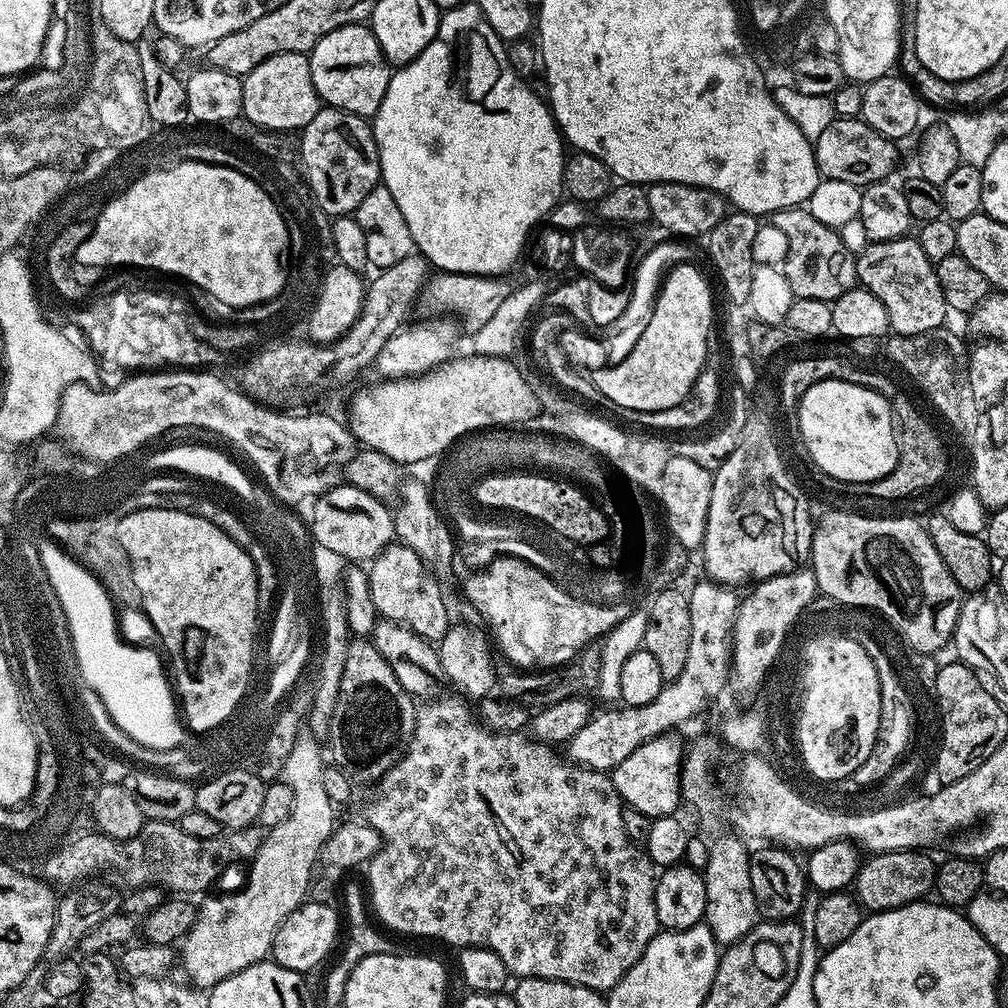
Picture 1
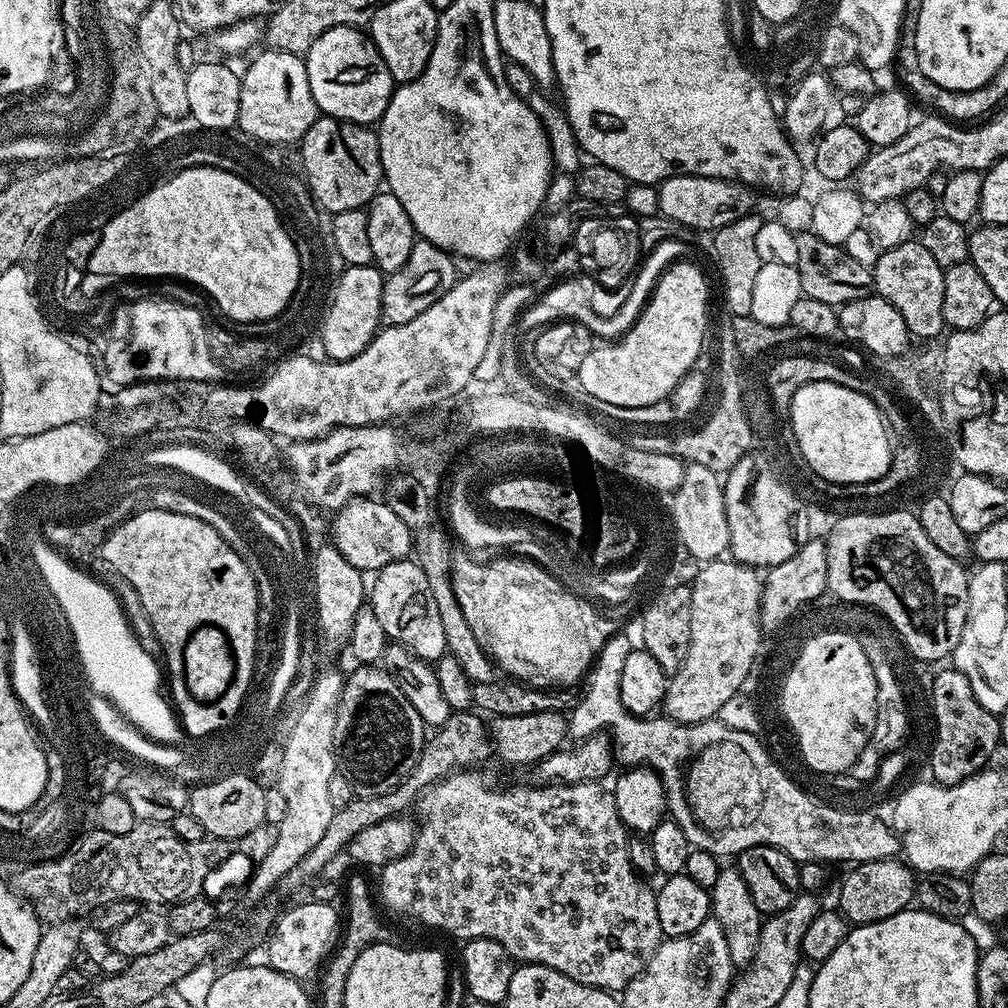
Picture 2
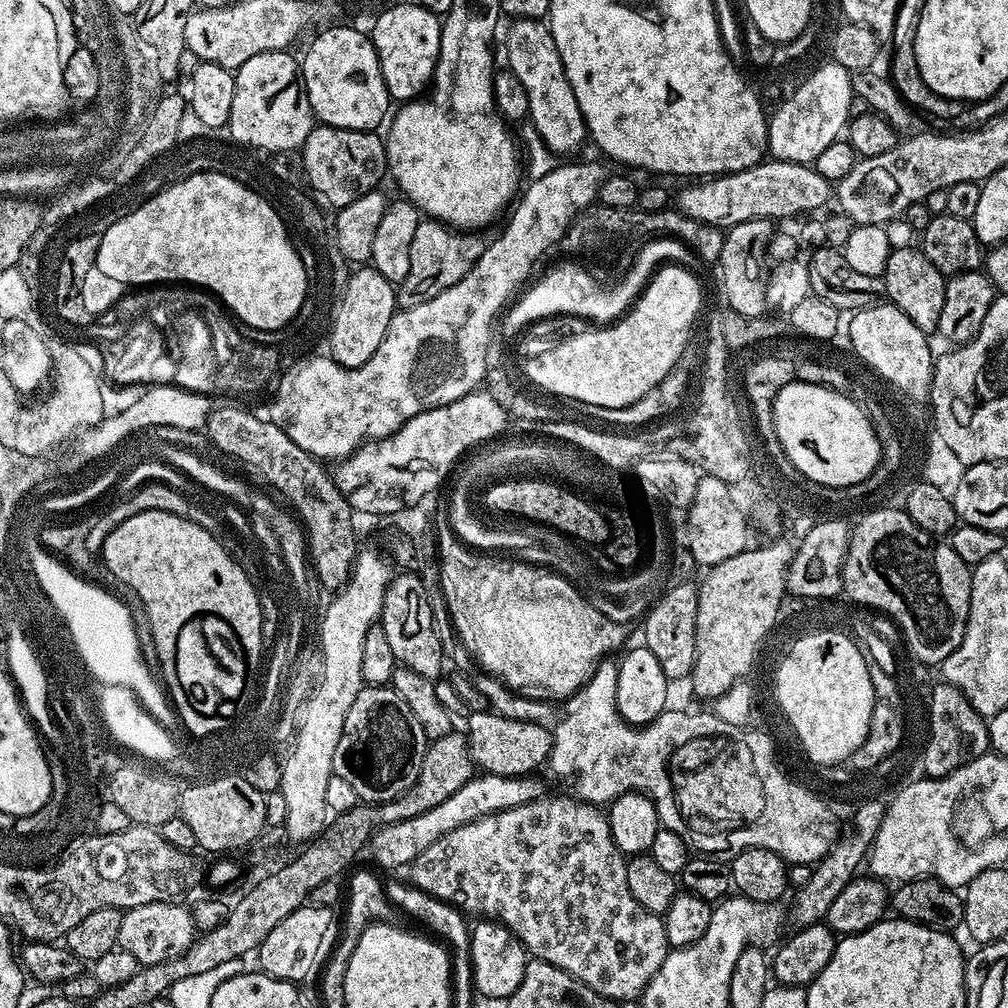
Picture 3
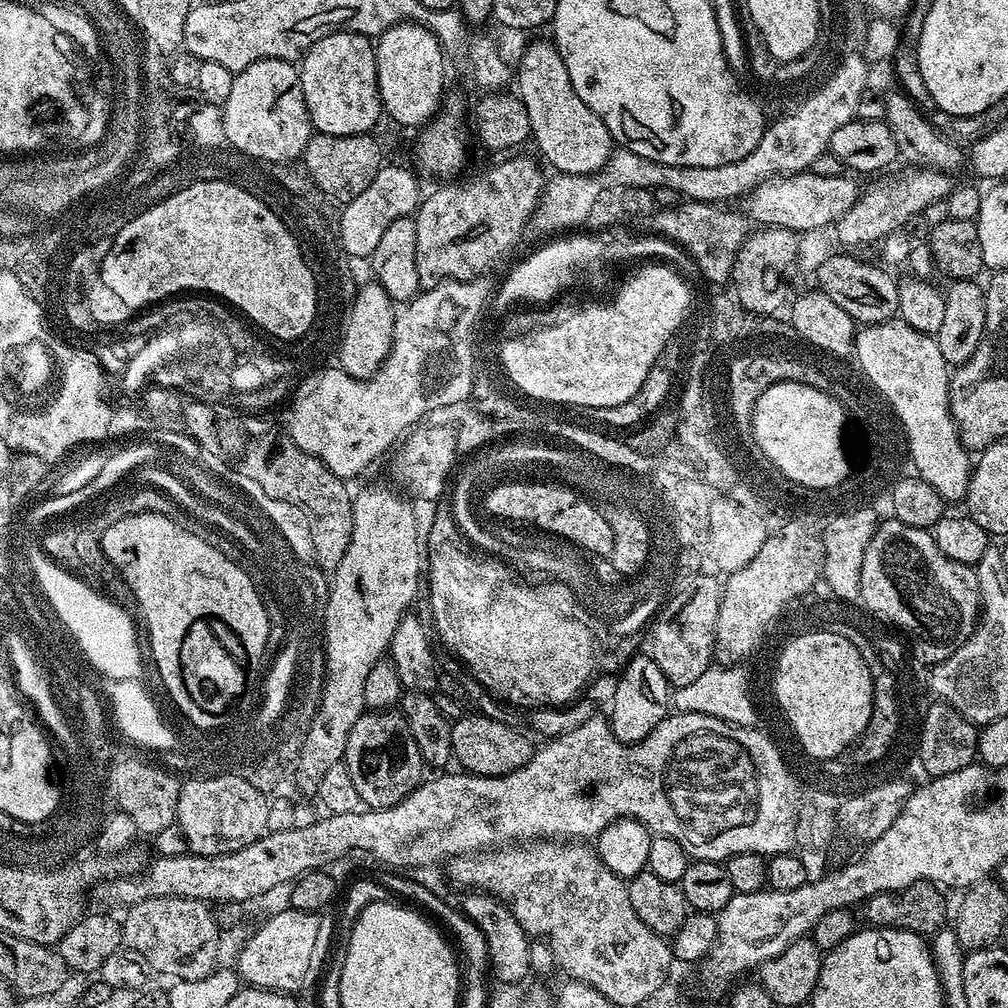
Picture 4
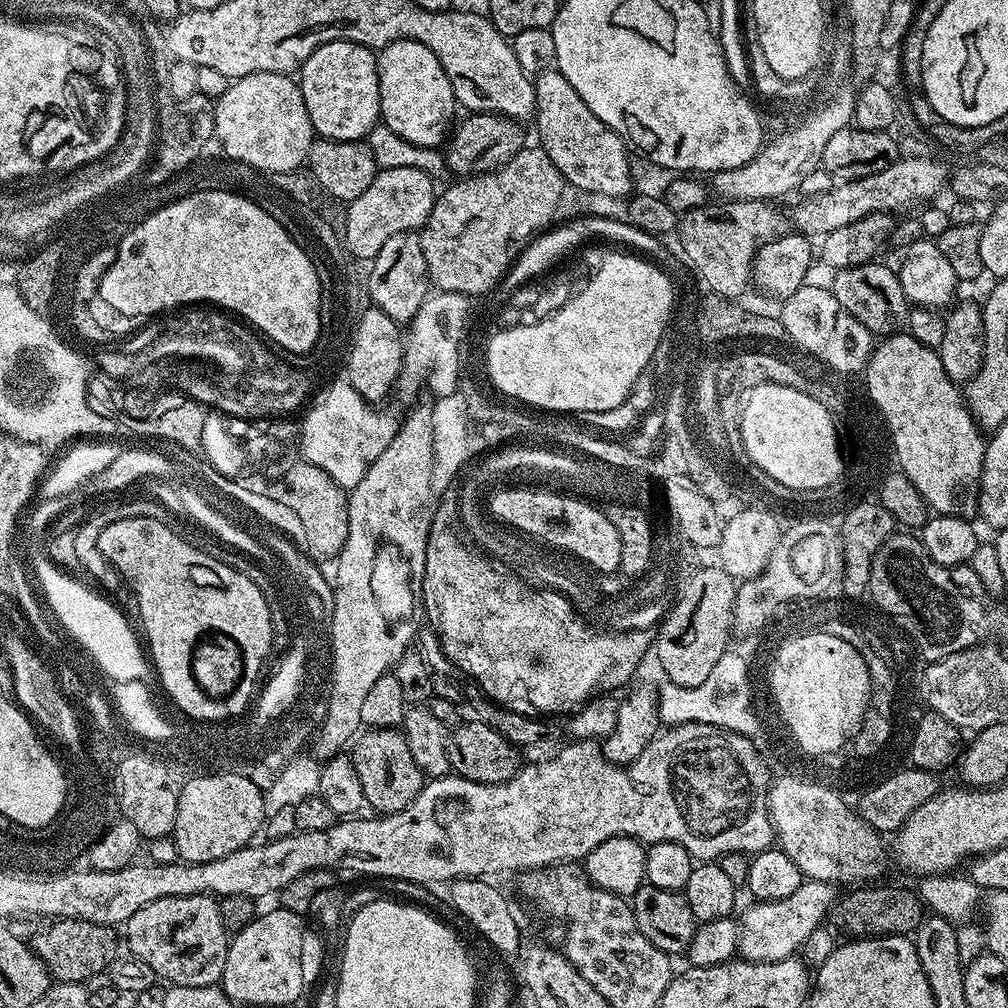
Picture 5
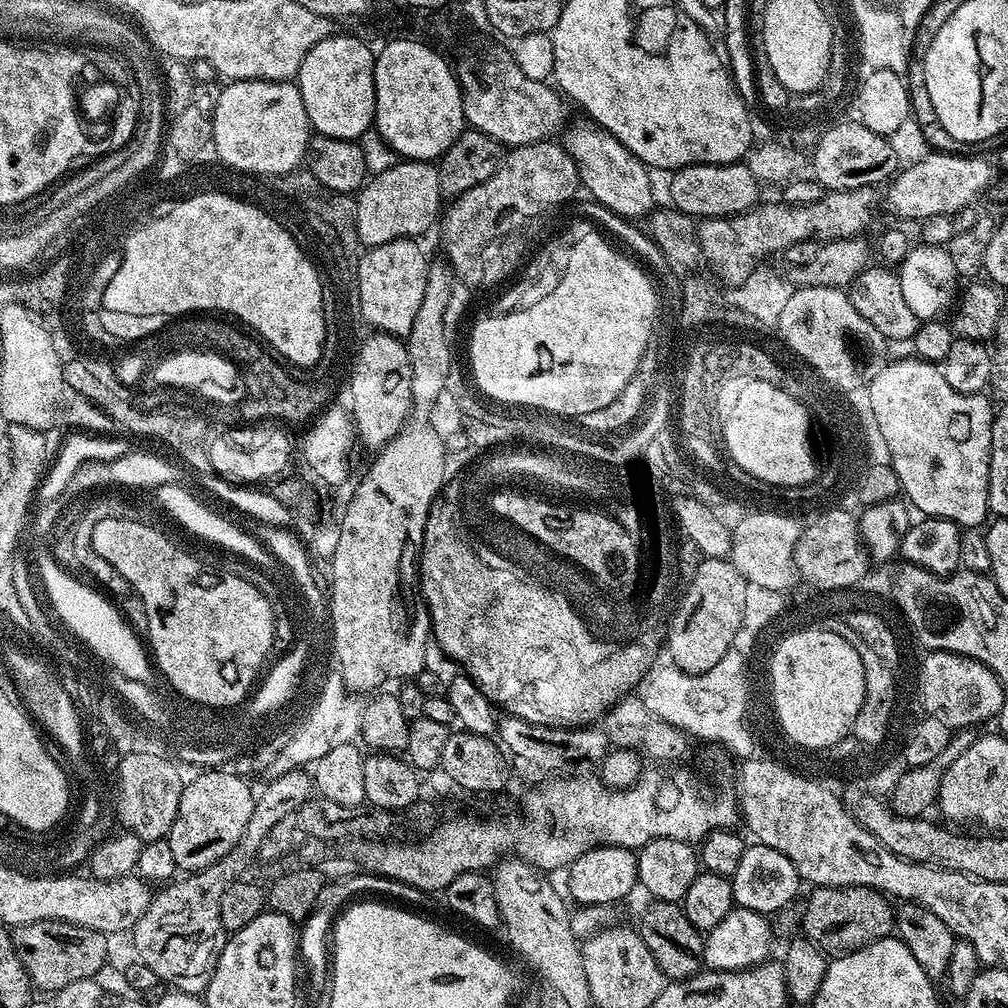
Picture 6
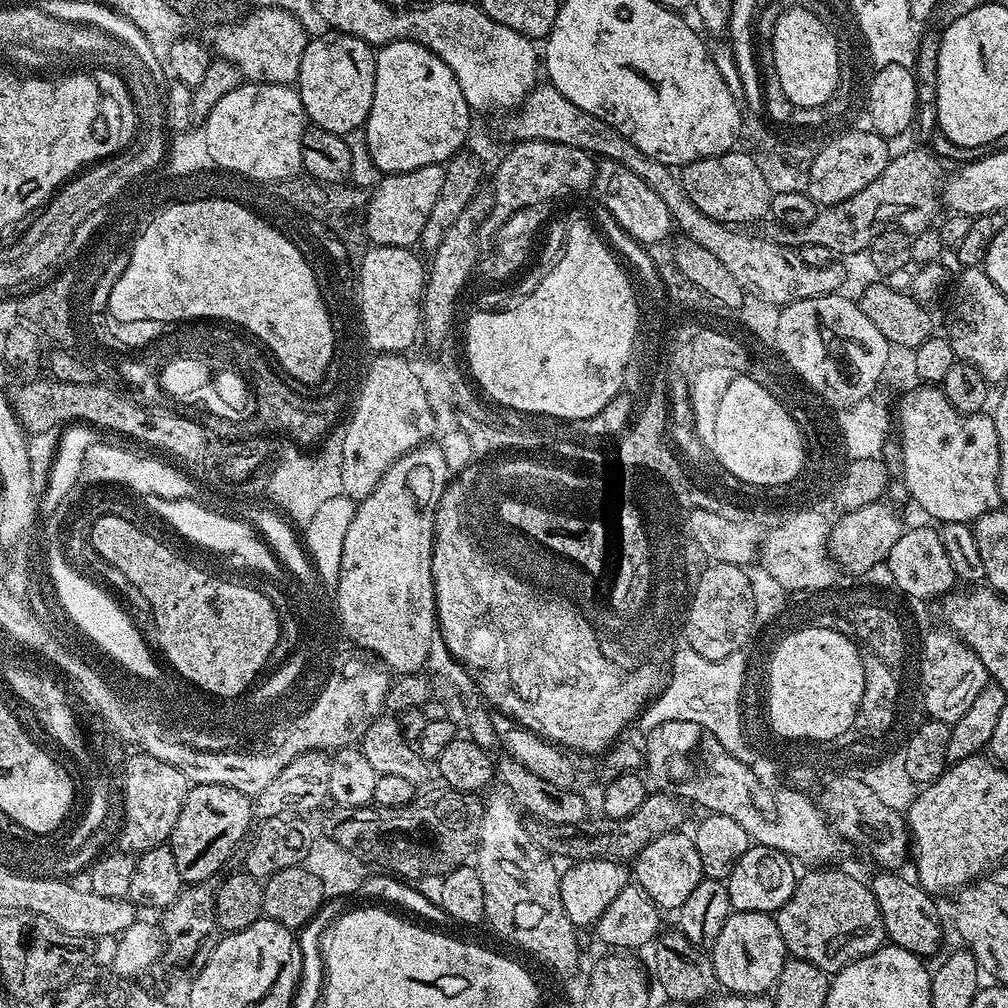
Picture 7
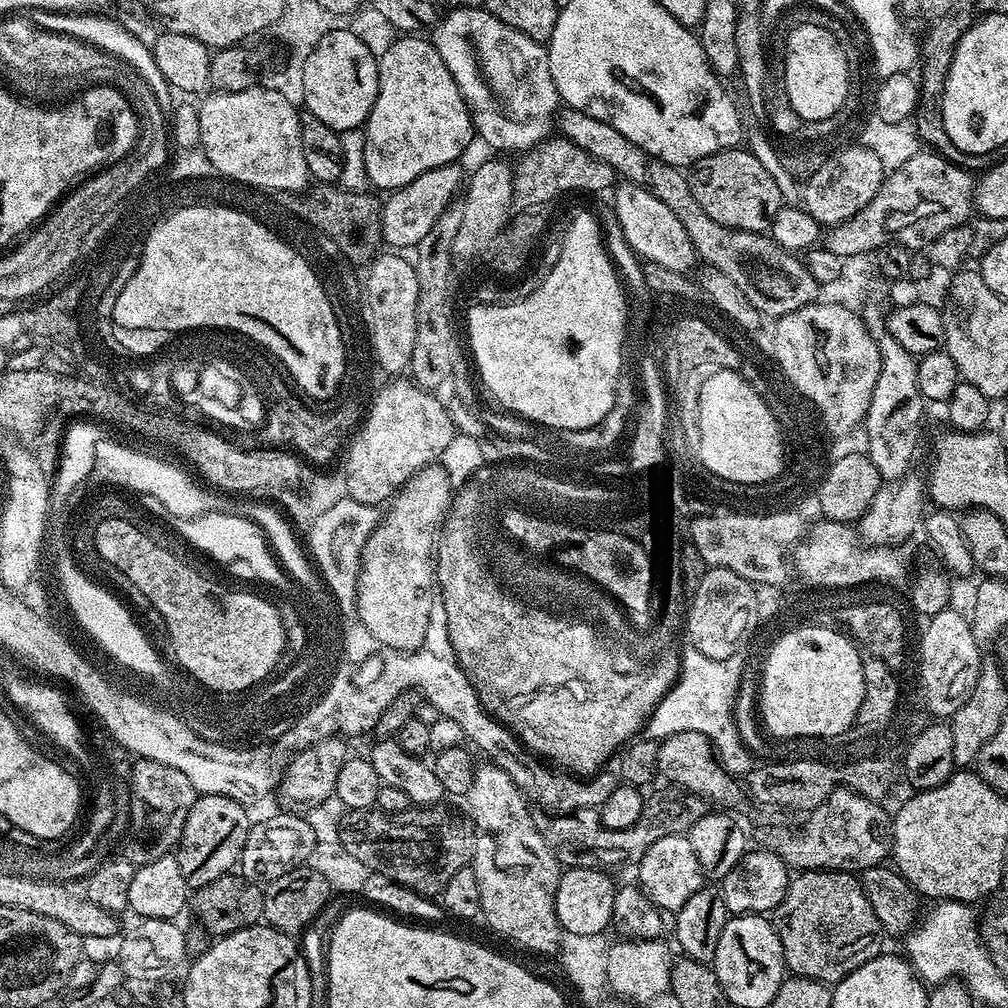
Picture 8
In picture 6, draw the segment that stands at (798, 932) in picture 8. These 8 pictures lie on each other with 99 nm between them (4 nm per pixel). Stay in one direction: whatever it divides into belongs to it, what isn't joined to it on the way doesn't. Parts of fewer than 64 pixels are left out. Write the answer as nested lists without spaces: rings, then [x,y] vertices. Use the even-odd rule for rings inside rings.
[[[819,886],[811,889],[808,901],[804,904],[804,917],[800,924],[804,927],[803,939],[817,944],[829,957],[844,956],[859,948],[868,948],[874,942],[884,940],[894,932],[894,908],[889,897],[876,891],[875,888],[822,888]]]

